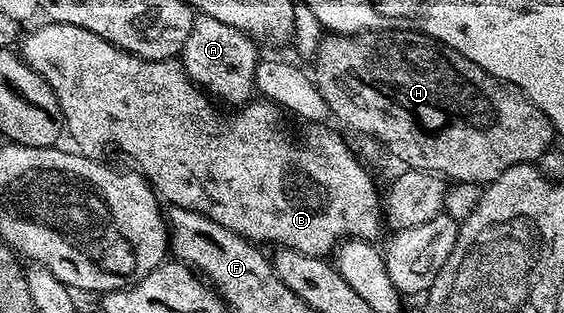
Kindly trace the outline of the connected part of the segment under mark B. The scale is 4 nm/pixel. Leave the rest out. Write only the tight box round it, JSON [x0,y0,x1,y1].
[17,21,385,257]

